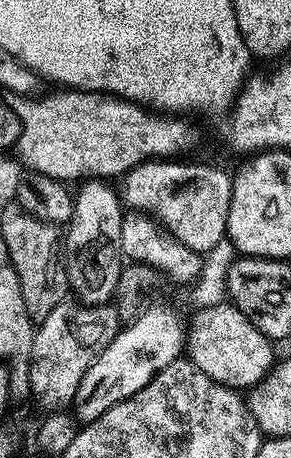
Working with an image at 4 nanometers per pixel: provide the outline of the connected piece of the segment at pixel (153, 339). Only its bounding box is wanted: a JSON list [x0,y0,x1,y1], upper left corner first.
[72,304,187,423]

